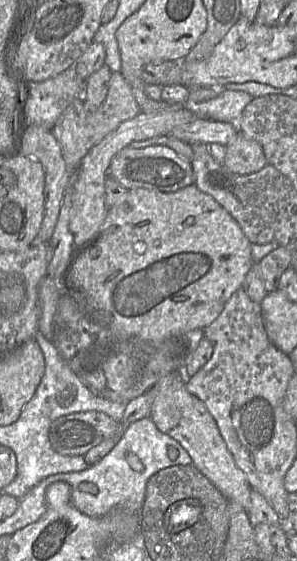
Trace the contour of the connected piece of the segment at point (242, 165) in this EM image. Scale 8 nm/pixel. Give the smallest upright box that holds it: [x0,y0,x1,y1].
[222,134,267,175]

